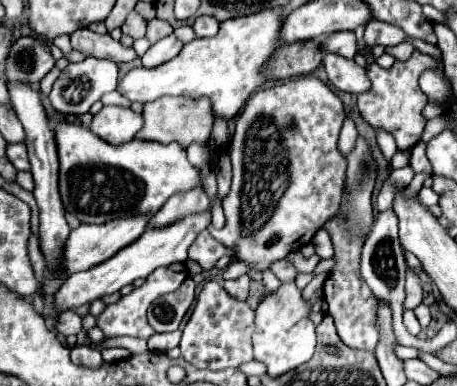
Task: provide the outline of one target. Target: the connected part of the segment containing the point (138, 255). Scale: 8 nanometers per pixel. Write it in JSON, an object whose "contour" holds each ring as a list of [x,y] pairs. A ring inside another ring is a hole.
{"contour":[[[201,211],[199,215],[185,215],[183,219],[177,219],[175,223],[167,225],[167,227],[159,227],[159,229],[147,229],[139,241],[133,241],[131,245],[123,247],[119,253],[115,253],[111,259],[107,259],[105,263],[89,269],[89,271],[81,271],[81,273],[73,273],[69,275],[63,285],[59,287],[59,291],[55,293],[55,301],[59,309],[75,309],[81,305],[87,305],[95,299],[101,299],[103,295],[115,293],[125,285],[131,285],[135,279],[147,279],[155,269],[159,267],[167,267],[173,265],[177,261],[185,263],[187,261],[187,249],[191,247],[191,243],[197,239],[197,235],[207,229],[211,225],[211,211]]]}

